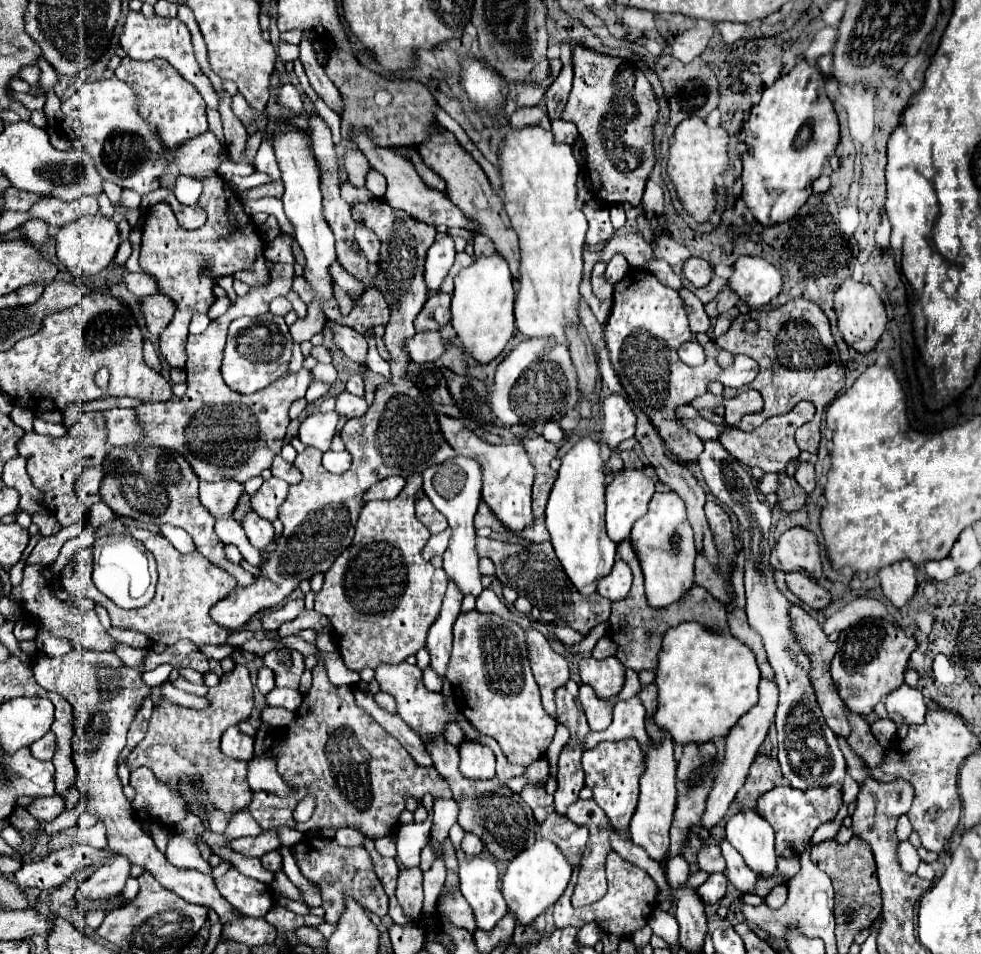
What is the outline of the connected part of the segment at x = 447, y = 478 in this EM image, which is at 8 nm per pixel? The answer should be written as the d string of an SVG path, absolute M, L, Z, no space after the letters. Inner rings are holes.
M457 455L453 459L443 461L441 465L433 465L423 471L423 491L427 493L435 509L447 517L449 527L453 529L449 547L443 553L443 569L447 571L449 577L455 579L463 595L471 593L475 597L481 593L481 573L477 569L473 517L481 503L481 489L483 489L483 473L479 469L479 463L471 457Z

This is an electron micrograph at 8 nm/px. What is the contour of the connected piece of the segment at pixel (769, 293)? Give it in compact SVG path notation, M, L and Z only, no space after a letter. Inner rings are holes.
M739 257L729 287L753 309L769 305L783 291L781 271L763 257Z

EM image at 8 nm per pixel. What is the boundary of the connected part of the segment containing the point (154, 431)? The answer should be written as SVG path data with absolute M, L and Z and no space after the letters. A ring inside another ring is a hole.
M267 263L271 273L271 281L267 285L251 285L251 289L235 299L225 315L211 321L209 327L201 335L189 335L187 341L187 391L179 399L179 403L163 401L163 403L141 403L133 407L139 425L143 427L143 437L131 447L155 445L161 449L171 449L183 453L185 461L193 467L199 479L217 483L225 479L233 479L237 483L245 483L251 477L261 475L263 469L271 467L275 453L281 451L285 429L289 425L289 407L293 401L305 397L309 383L313 381L313 373L301 369L297 373L285 373L279 381L273 381L265 389L257 391L255 397L245 397L231 391L221 379L221 359L227 337L227 327L237 317L259 317L269 309L271 299L279 295L287 295L291 291L291 281L295 277L293 265L287 263Z

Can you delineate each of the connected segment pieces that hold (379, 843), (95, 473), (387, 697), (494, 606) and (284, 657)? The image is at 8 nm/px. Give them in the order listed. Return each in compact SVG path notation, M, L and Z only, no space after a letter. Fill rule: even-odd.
M395 833L375 841L375 849L385 857L395 857Z
M87 467L87 469L83 469L83 473L77 479L75 489L77 489L79 499L83 501L83 505L87 509L87 515L95 503L103 501L99 495L101 483L103 483L103 469L101 467Z
M380 691L374 695L374 698L375 698L375 701L377 702L377 704L381 708L383 708L391 713L397 713L396 702L392 695Z
M483 589L483 593L477 597L477 611L481 611L481 613L495 613L495 615L501 615L501 617L505 617L505 619L513 619L513 621L525 625L525 617L513 615L513 613L505 607L505 603L503 603L491 589Z
M273 649L263 657L263 665L271 667L275 671L275 683L279 687L299 687L299 677L305 669L303 655L295 649Z

